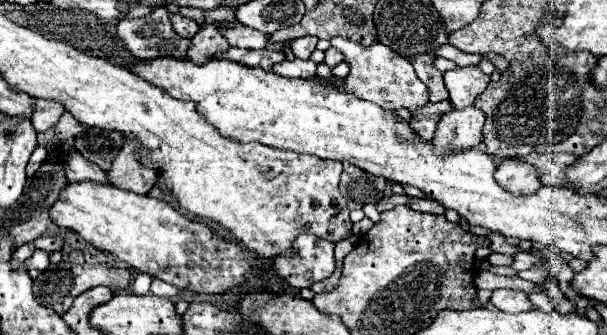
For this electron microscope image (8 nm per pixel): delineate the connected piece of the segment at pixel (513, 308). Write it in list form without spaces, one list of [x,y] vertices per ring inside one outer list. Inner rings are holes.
[[[498,289],[492,293],[490,297],[492,305],[498,307],[500,311],[506,313],[520,313],[520,311],[528,311],[534,309],[528,301],[528,297],[522,291],[510,291],[510,289]]]

